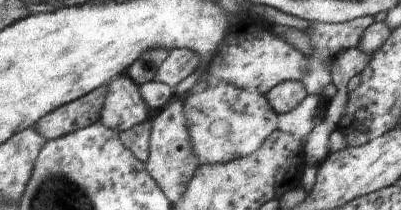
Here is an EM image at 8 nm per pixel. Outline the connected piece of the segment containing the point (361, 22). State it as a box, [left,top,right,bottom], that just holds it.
[300,16,375,99]

